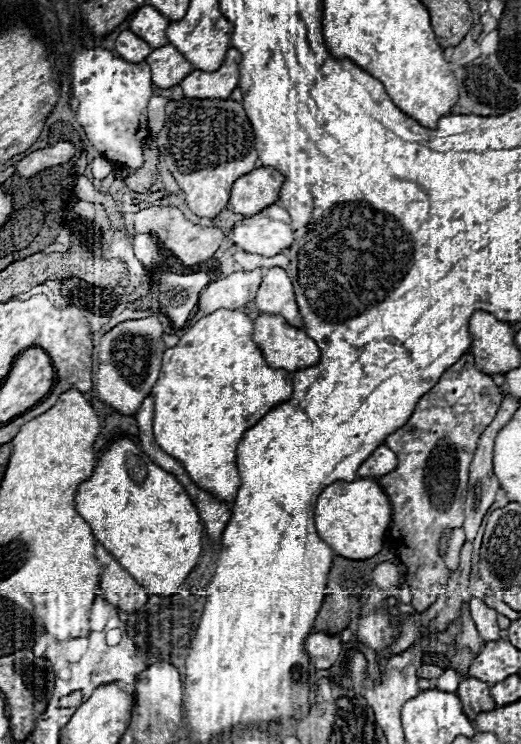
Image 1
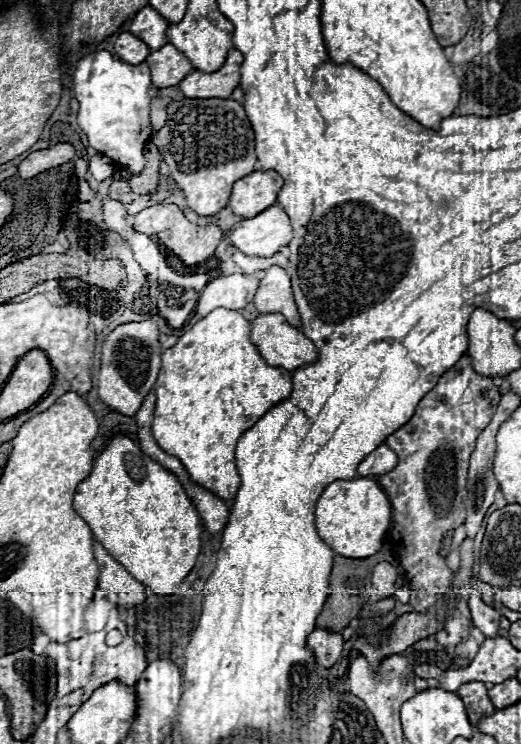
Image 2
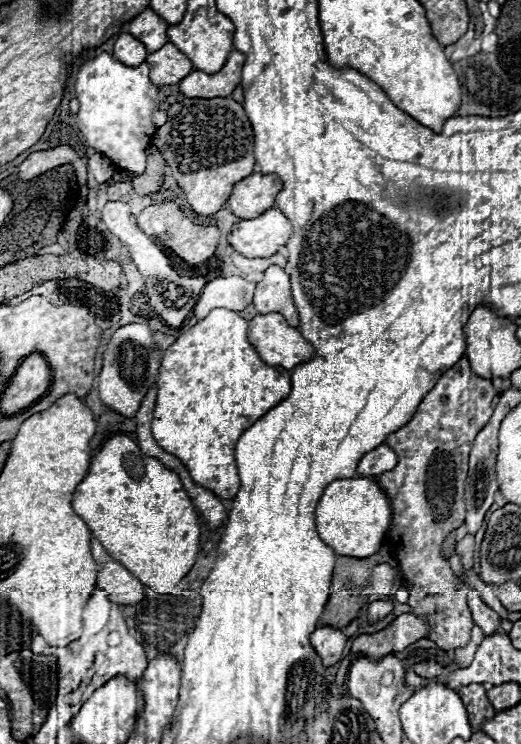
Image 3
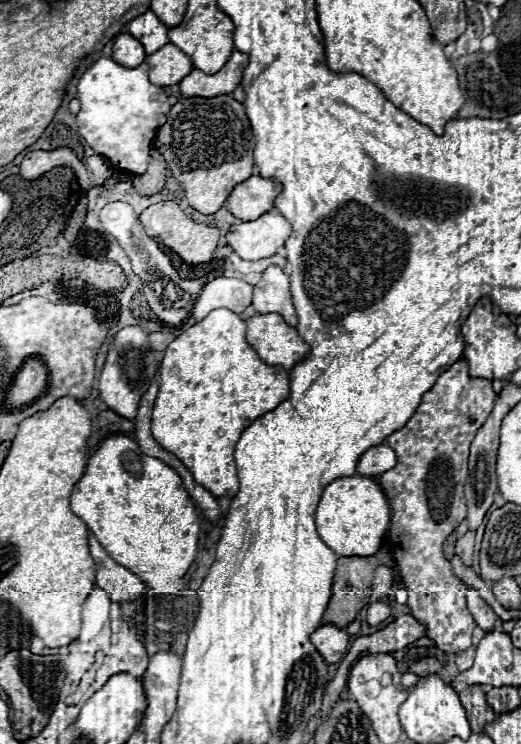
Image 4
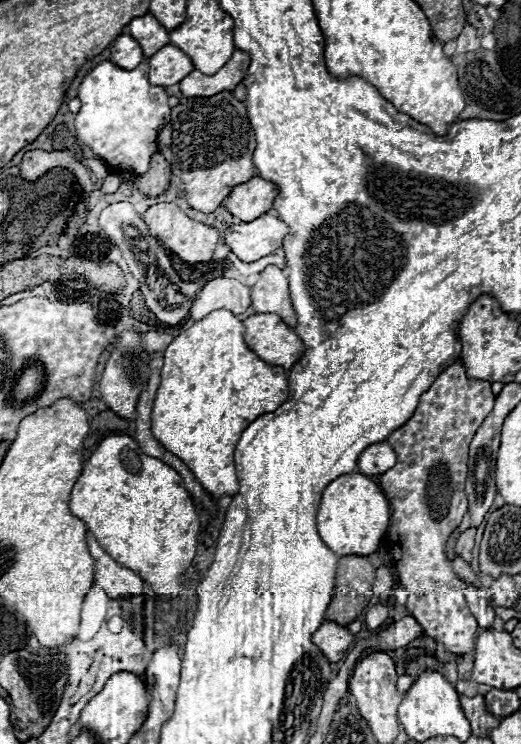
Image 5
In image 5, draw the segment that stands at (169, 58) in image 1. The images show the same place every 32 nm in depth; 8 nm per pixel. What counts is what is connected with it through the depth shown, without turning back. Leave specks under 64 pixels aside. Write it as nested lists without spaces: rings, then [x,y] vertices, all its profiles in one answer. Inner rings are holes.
[[[168,44],[162,50],[158,50],[150,60],[150,84],[158,86],[174,86],[182,76],[188,76],[194,70],[192,60],[178,50],[176,46]]]

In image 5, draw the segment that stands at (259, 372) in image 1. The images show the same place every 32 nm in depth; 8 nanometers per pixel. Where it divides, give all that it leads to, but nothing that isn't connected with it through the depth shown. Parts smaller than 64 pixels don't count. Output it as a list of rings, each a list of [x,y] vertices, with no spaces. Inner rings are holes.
[[[214,310],[204,320],[172,340],[164,352],[164,368],[152,408],[154,438],[176,454],[196,476],[202,488],[214,496],[234,496],[238,478],[234,470],[234,448],[240,434],[262,414],[274,412],[288,398],[288,382],[282,366],[270,366],[244,344],[244,324],[228,310]]]

